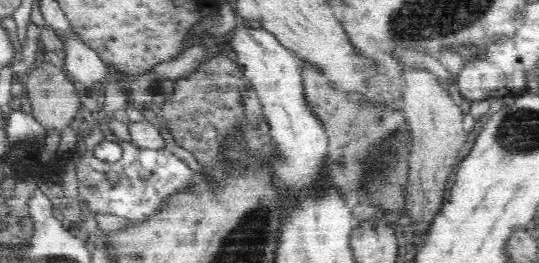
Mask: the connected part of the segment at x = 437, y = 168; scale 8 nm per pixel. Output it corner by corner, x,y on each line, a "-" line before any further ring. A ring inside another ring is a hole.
410,68
410,72
406,72
406,92
402,92
402,100
410,124
410,134
414,140
408,160
410,172
406,178
406,188
403,189
403,194
406,195
404,210
416,226
411,231
411,236
417,244
426,240
433,218
441,211
444,204
444,185
452,172
452,165
458,158
458,152
466,140
467,133
462,125
462,109
442,87
438,77
426,72
424,68

